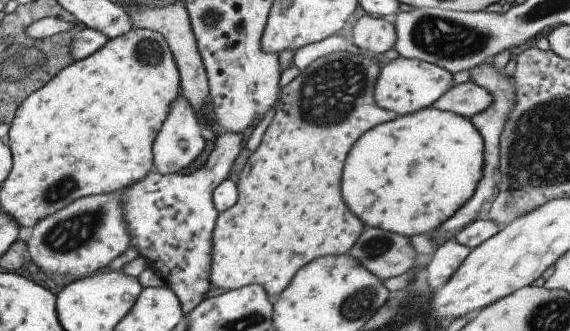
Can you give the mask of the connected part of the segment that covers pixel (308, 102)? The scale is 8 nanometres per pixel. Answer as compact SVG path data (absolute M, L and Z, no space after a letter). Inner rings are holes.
M332 53L316 58L280 89L276 113L236 179L236 204L218 212L215 218L207 278L212 288L228 292L257 284L267 297L272 297L279 295L304 265L323 256L346 254L352 248L364 226L340 199L340 169L360 135L397 117L375 105L373 86L379 69L378 62L367 57Z

